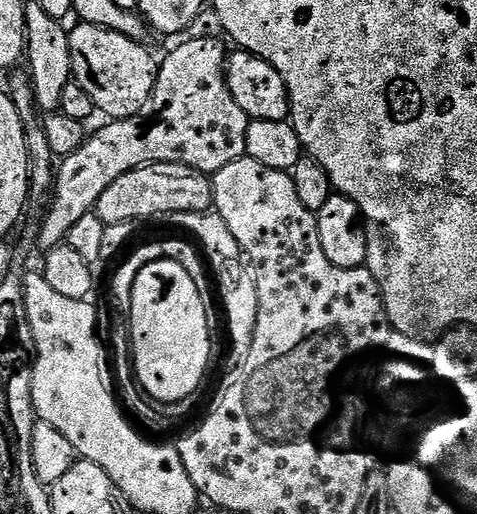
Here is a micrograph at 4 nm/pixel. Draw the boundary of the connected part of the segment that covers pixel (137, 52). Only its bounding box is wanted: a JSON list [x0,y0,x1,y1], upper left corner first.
[68,22,158,117]

